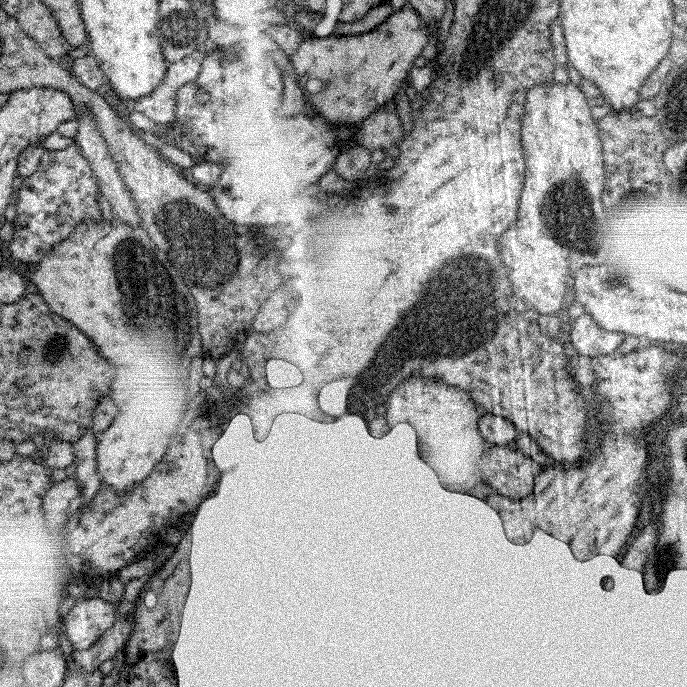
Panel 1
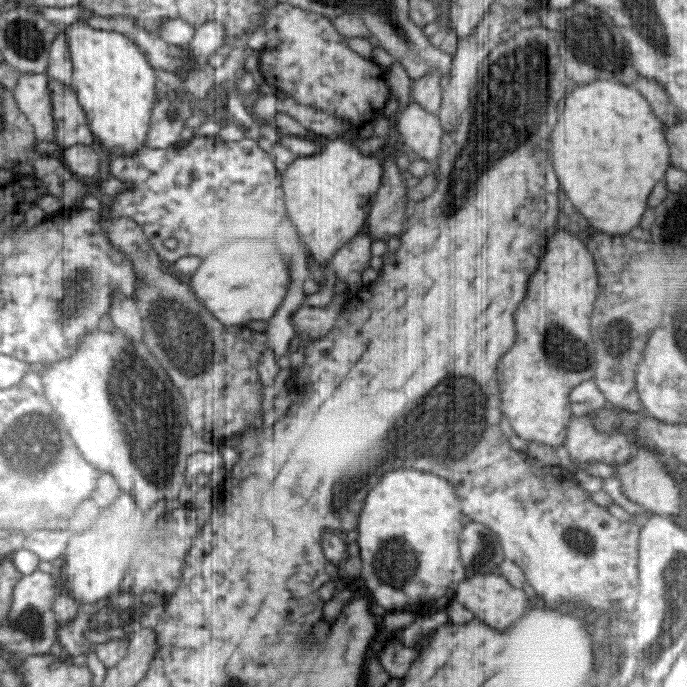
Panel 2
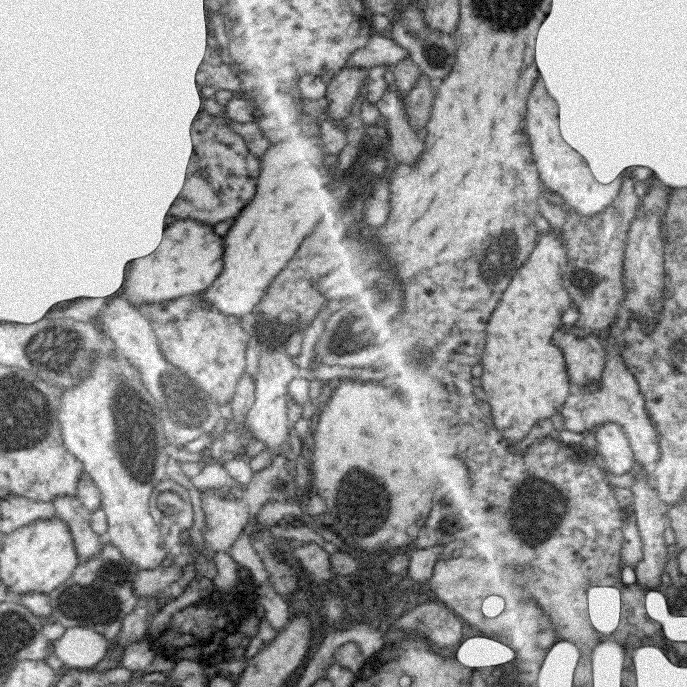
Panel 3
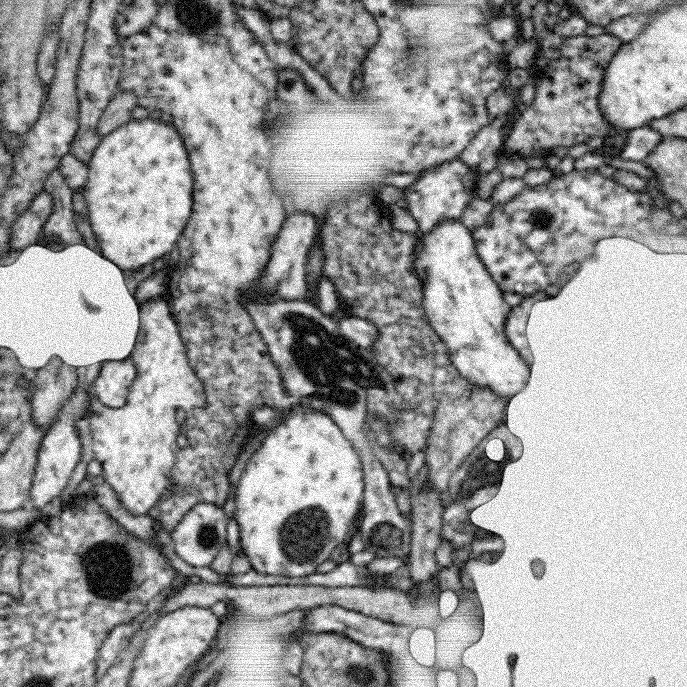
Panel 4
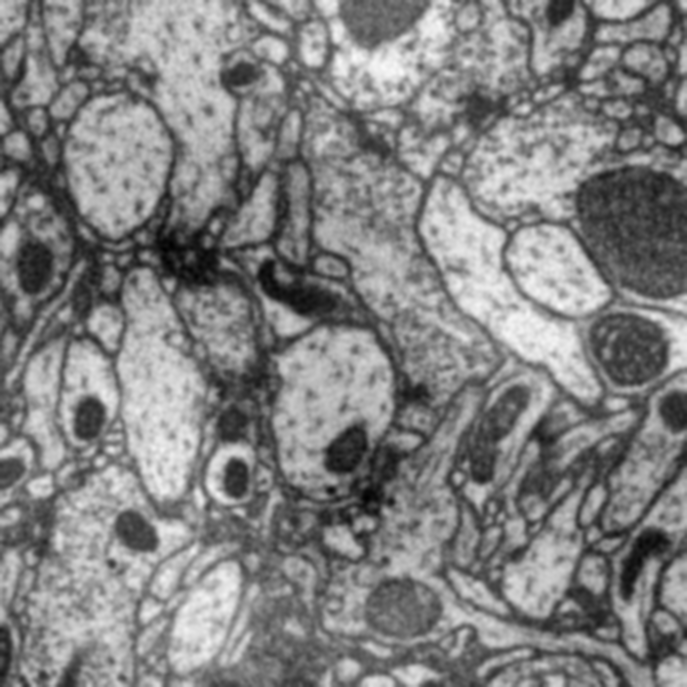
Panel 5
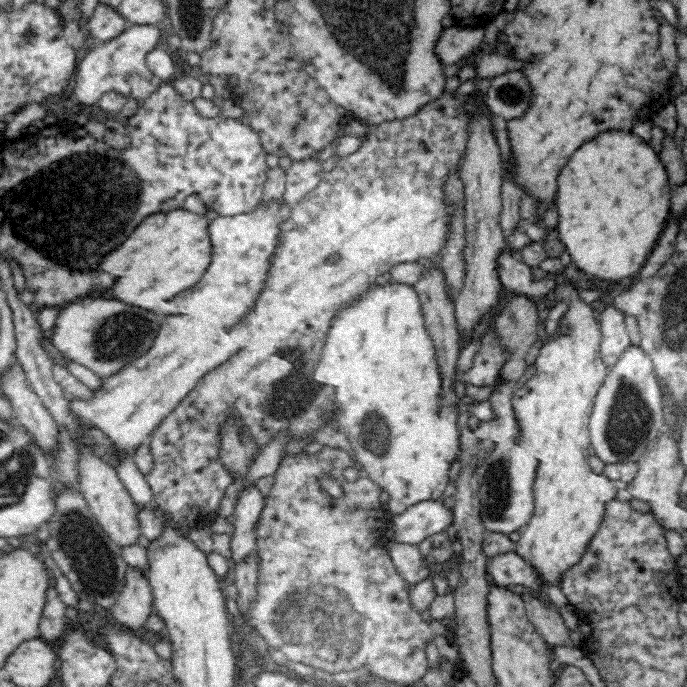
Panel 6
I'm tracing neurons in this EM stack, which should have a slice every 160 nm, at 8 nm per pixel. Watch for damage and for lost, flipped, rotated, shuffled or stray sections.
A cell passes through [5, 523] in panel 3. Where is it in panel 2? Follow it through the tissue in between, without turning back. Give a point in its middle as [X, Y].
[49, 545]

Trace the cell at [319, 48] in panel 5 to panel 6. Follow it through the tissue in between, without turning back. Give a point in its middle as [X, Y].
[456, 43]

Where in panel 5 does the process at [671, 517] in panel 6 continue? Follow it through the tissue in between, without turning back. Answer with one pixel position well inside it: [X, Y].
[40, 383]

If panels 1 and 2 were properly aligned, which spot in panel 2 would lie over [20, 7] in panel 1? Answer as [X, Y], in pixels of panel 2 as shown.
[12, 86]

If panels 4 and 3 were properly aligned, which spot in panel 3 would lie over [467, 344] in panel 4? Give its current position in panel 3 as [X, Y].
[247, 287]

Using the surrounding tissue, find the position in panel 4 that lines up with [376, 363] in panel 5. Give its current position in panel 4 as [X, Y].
[349, 431]

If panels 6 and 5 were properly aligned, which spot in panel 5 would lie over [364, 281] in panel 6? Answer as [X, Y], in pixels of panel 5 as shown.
[359, 277]

